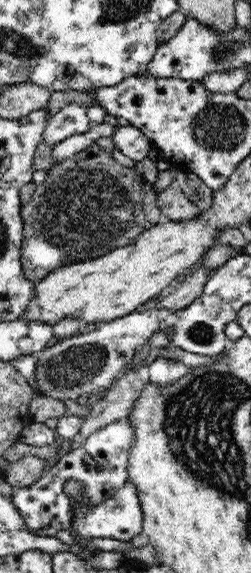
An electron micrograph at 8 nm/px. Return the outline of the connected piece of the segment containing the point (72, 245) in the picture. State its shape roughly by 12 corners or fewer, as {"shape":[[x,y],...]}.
{"shape":[[97,144],[22,206],[24,277],[134,243],[141,174]]}

